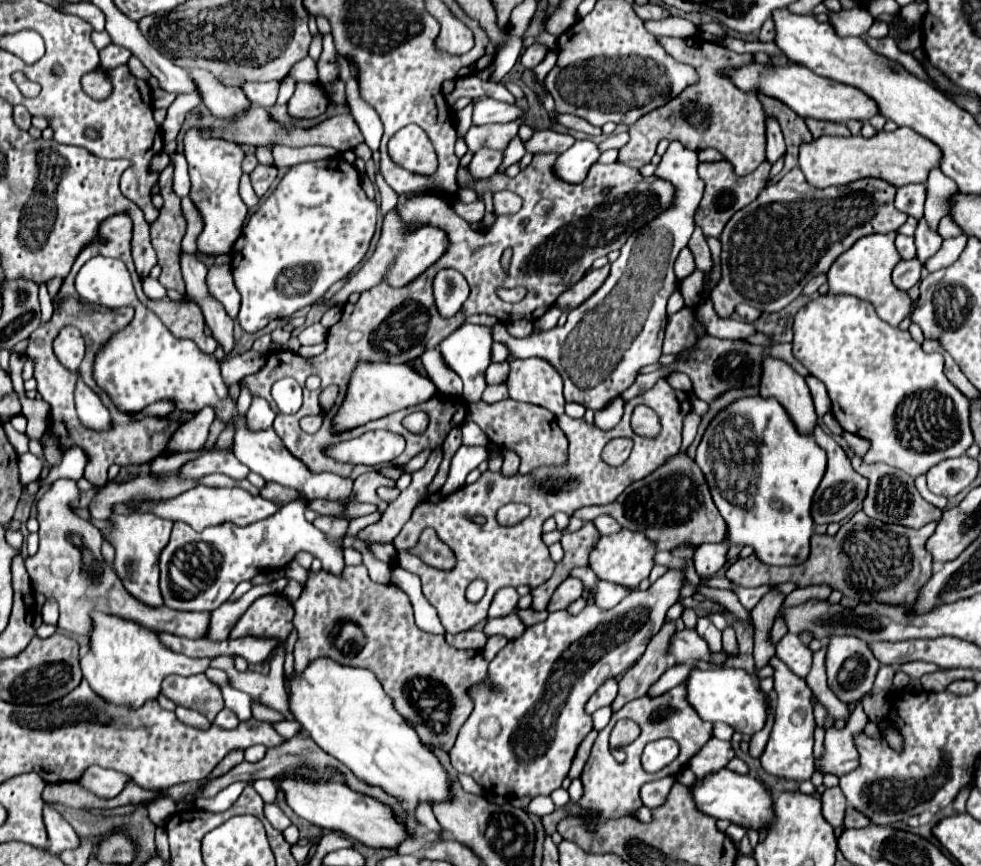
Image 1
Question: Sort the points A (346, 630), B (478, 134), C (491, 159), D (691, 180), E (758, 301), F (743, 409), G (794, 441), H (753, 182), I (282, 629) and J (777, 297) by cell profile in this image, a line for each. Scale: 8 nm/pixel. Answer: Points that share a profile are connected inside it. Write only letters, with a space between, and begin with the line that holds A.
A
B
C
D
E J
F G
H
I

